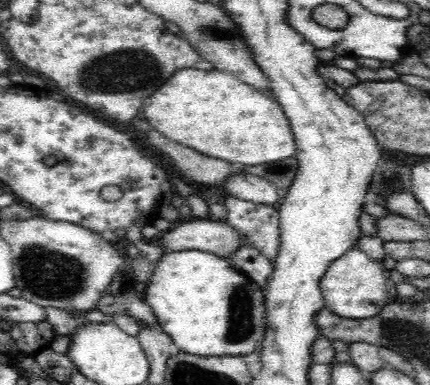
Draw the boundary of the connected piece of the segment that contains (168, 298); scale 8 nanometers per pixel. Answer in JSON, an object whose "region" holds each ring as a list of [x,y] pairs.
{"region":[[[201,249],[165,251],[152,270],[143,300],[157,317],[159,329],[171,337],[180,351],[195,356],[245,356],[255,352],[266,331],[263,291],[255,281],[235,268],[231,259]]]}

